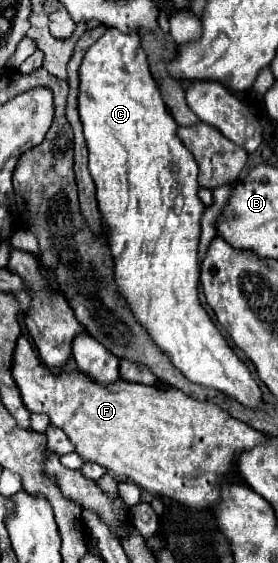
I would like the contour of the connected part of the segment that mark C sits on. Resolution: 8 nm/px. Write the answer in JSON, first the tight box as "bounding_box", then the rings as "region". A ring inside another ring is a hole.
{"bounding_box":[78,27,262,407],"region":[[[110,27],[84,55],[80,65],[78,111],[90,151],[90,173],[96,183],[96,197],[106,227],[106,239],[114,257],[114,279],[136,321],[146,329],[160,353],[180,369],[192,383],[222,391],[244,407],[262,405],[262,391],[248,367],[236,357],[222,333],[198,299],[200,263],[200,219],[206,205],[198,197],[198,165],[176,135],[178,123],[166,109],[160,89],[150,75],[146,53],[136,33],[122,33]]]}

